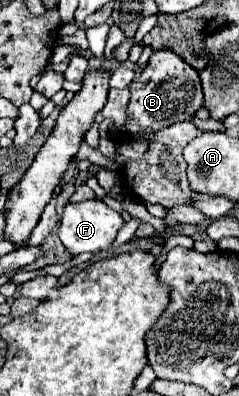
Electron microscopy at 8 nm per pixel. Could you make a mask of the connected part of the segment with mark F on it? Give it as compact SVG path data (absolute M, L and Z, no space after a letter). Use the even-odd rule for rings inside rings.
M92 199L92 201L82 201L82 203L68 203L64 207L58 235L66 251L74 257L80 253L94 253L94 251L108 249L112 241L116 239L116 233L122 225L124 225L124 219L120 217L118 211L110 209L106 203L98 199Z

